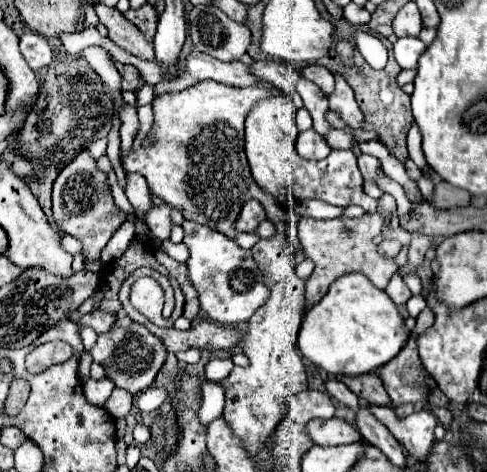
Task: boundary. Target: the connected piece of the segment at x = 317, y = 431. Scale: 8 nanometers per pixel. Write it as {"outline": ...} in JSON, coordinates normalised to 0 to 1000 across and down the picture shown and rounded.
{"outline":[[[696,886],[639,890],[626,911],[630,911],[630,924],[639,928],[639,936],[651,945],[663,945],[663,949],[725,941],[725,936],[741,932],[737,915],[721,898],[713,898],[708,890],[696,890]]]}

